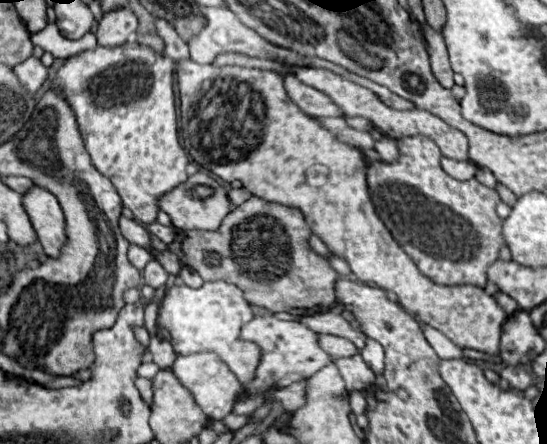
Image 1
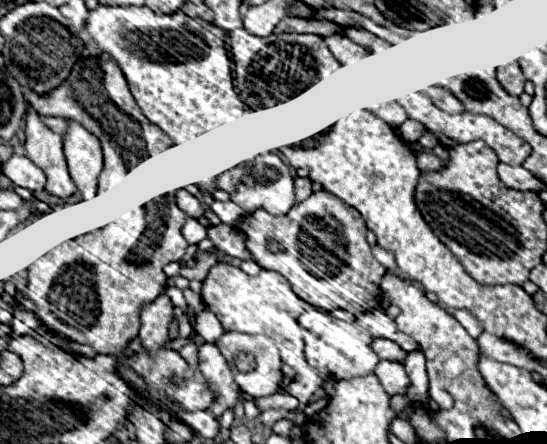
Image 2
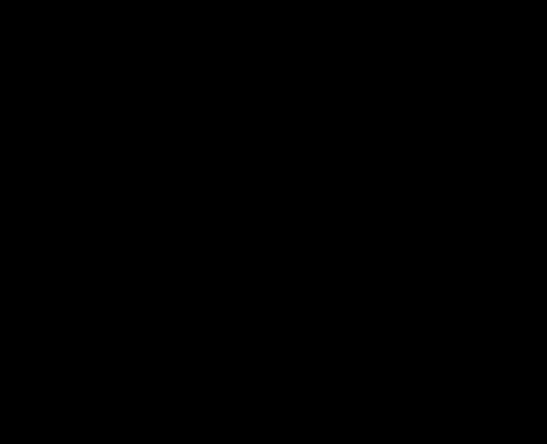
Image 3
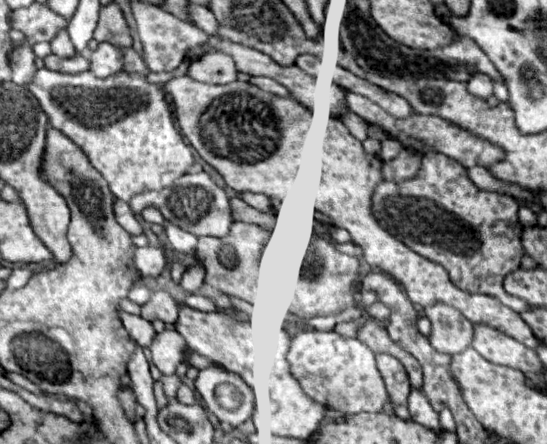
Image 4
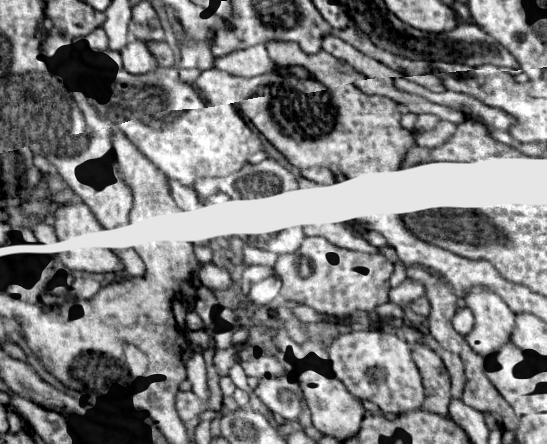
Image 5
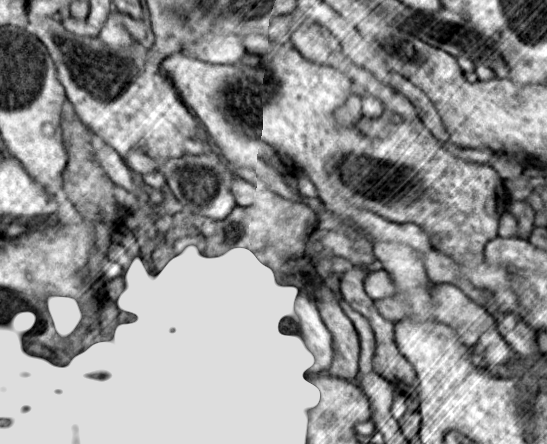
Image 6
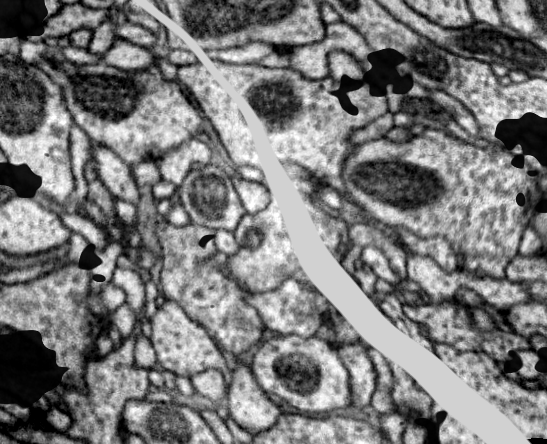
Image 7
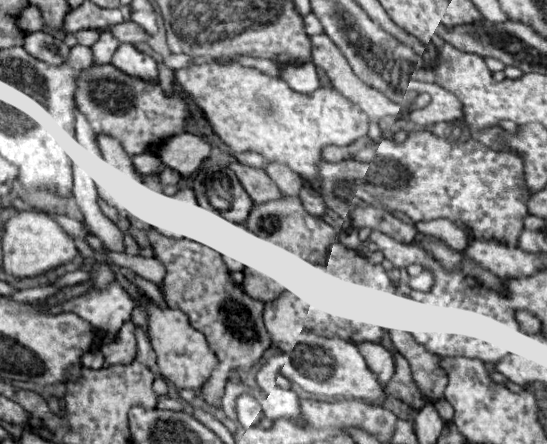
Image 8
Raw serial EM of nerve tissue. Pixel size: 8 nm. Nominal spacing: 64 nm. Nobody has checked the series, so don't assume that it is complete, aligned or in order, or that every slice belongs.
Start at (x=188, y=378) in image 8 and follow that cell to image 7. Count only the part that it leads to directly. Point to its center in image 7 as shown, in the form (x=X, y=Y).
(x=182, y=346)

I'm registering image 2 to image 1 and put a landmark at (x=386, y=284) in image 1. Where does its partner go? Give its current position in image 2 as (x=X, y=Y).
(x=433, y=282)

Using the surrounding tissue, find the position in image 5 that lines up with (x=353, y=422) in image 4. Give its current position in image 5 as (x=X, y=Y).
(x=393, y=417)

